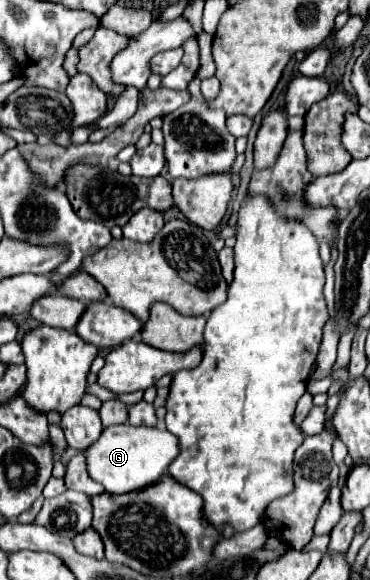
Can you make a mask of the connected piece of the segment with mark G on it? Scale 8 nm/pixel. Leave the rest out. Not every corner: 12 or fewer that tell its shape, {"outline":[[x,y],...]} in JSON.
{"outline":[[112,425],[86,449],[112,495],[156,483],[178,455],[158,427]]}

